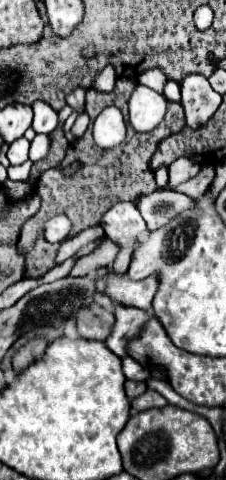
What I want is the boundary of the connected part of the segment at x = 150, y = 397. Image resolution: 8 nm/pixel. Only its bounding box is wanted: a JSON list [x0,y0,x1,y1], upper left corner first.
[130,390,168,412]

